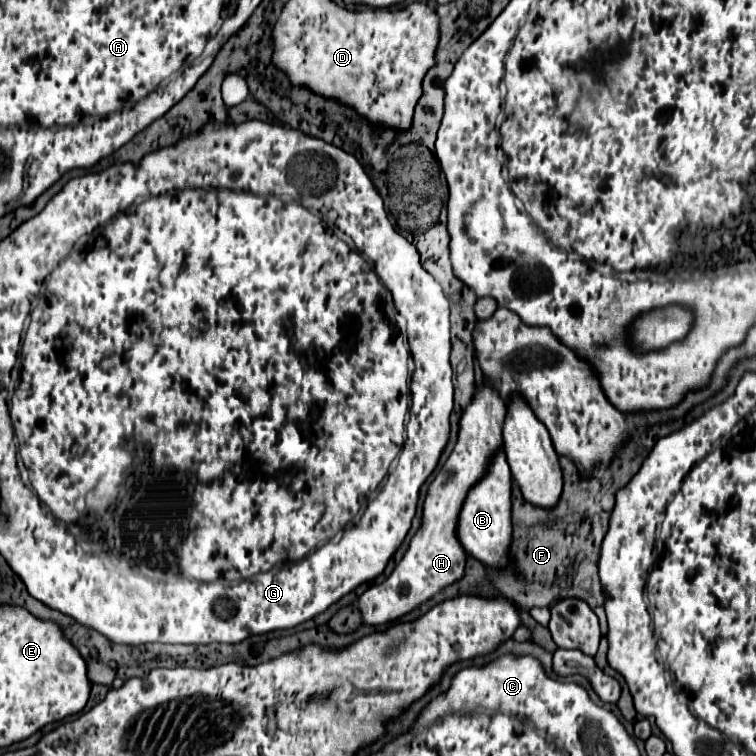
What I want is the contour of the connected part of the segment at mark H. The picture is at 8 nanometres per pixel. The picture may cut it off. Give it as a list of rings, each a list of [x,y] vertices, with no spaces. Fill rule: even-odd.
[[[484,383],[480,391],[474,391],[474,399],[460,419],[458,443],[428,489],[424,501],[424,519],[420,529],[412,537],[408,551],[384,583],[370,587],[360,597],[360,611],[364,623],[382,625],[388,621],[396,621],[398,617],[410,613],[412,609],[432,599],[444,587],[464,577],[466,551],[456,537],[458,513],[472,485],[476,485],[488,473],[488,461],[492,461],[492,457],[502,449],[504,417],[506,405],[500,401],[498,393],[490,389],[488,383]]]

